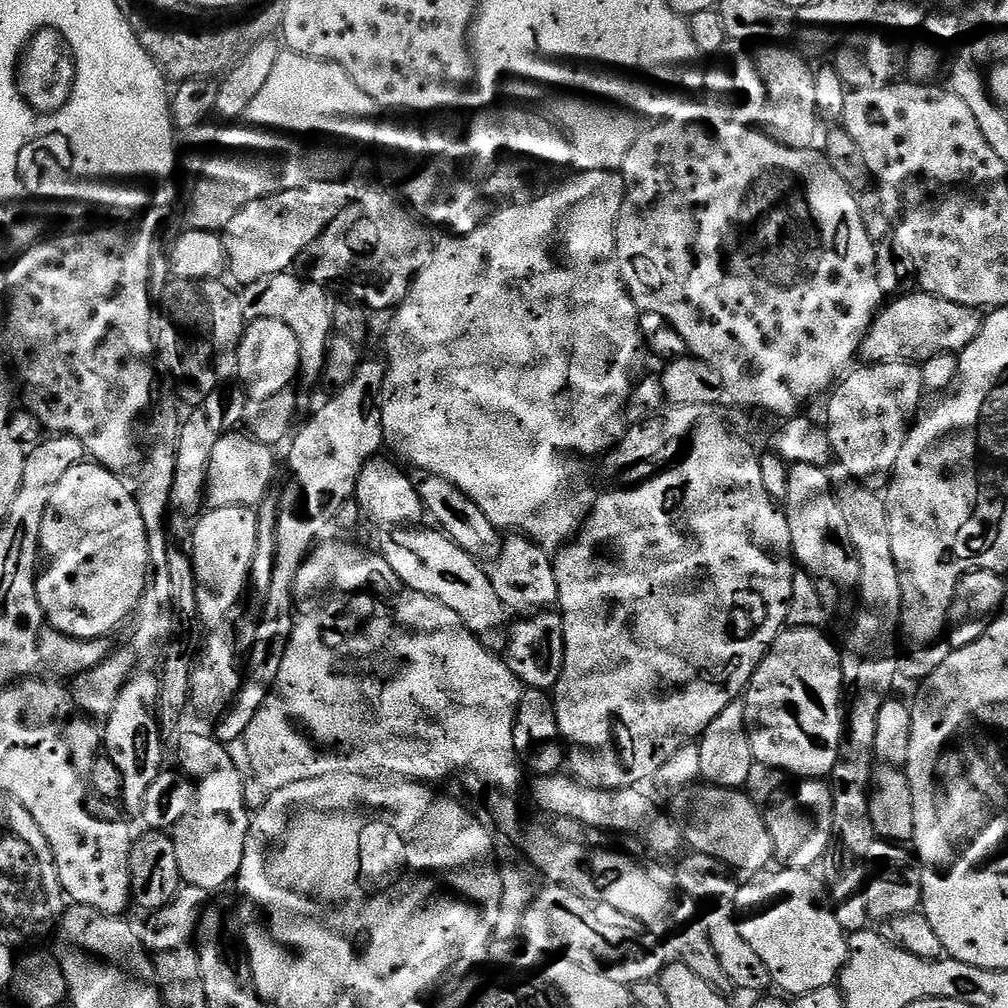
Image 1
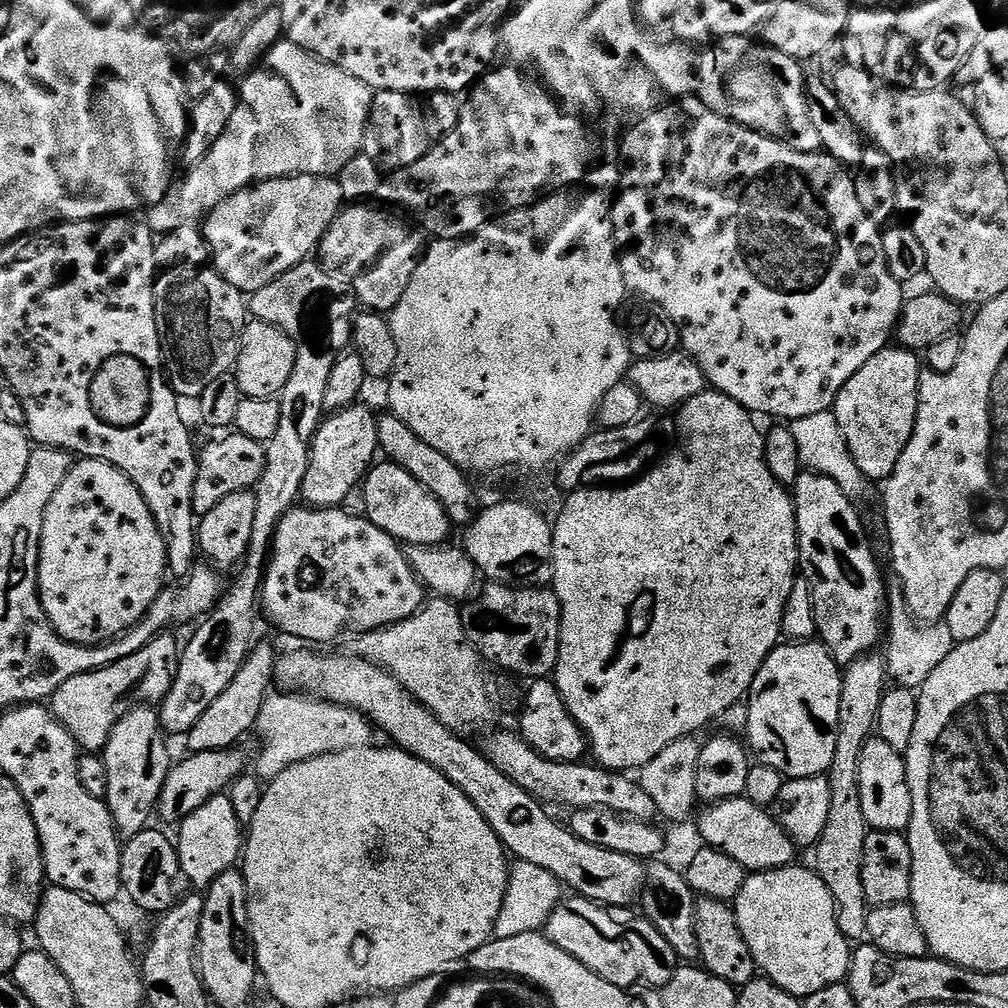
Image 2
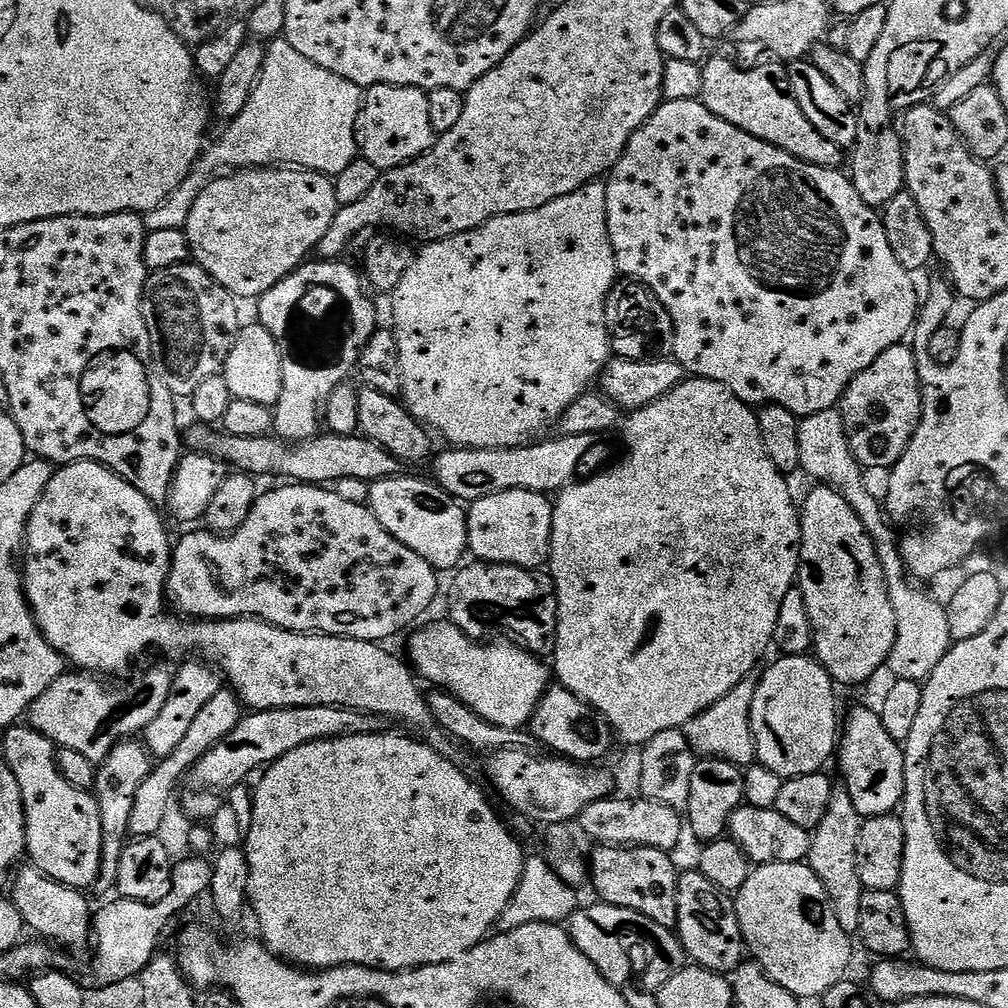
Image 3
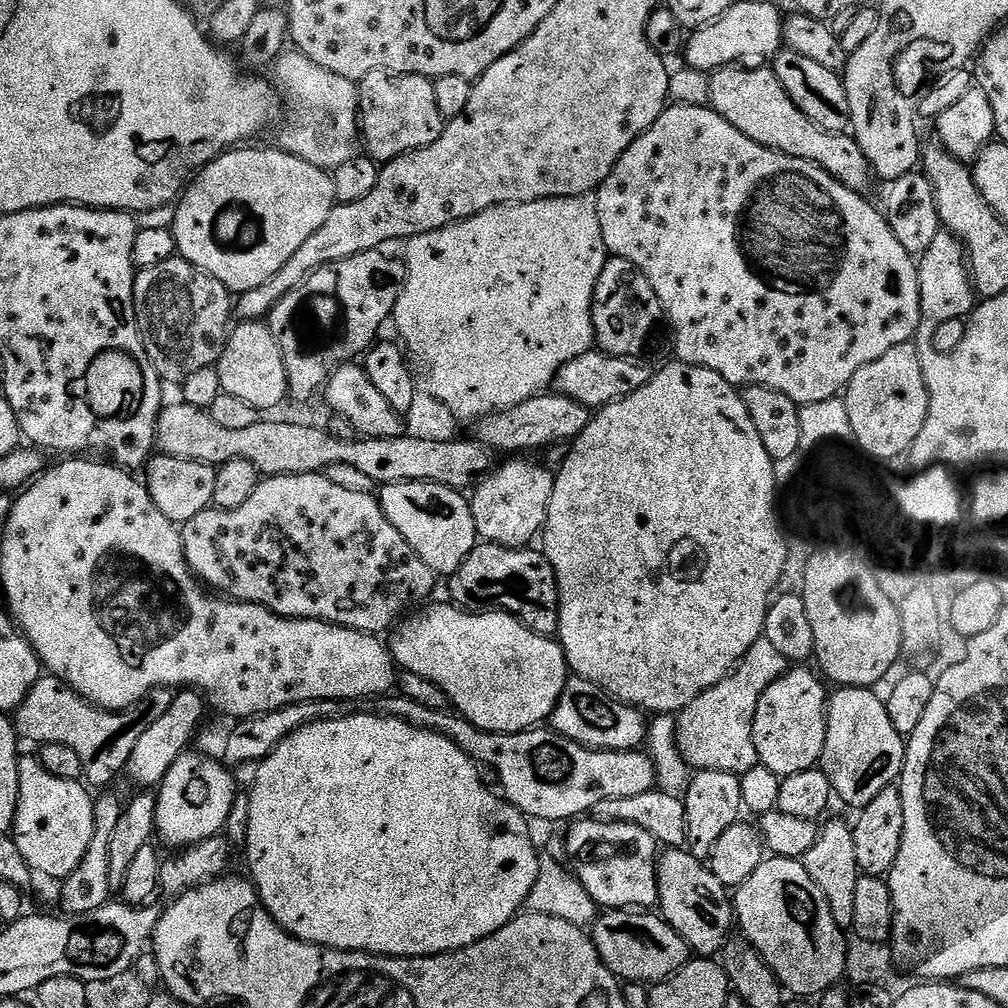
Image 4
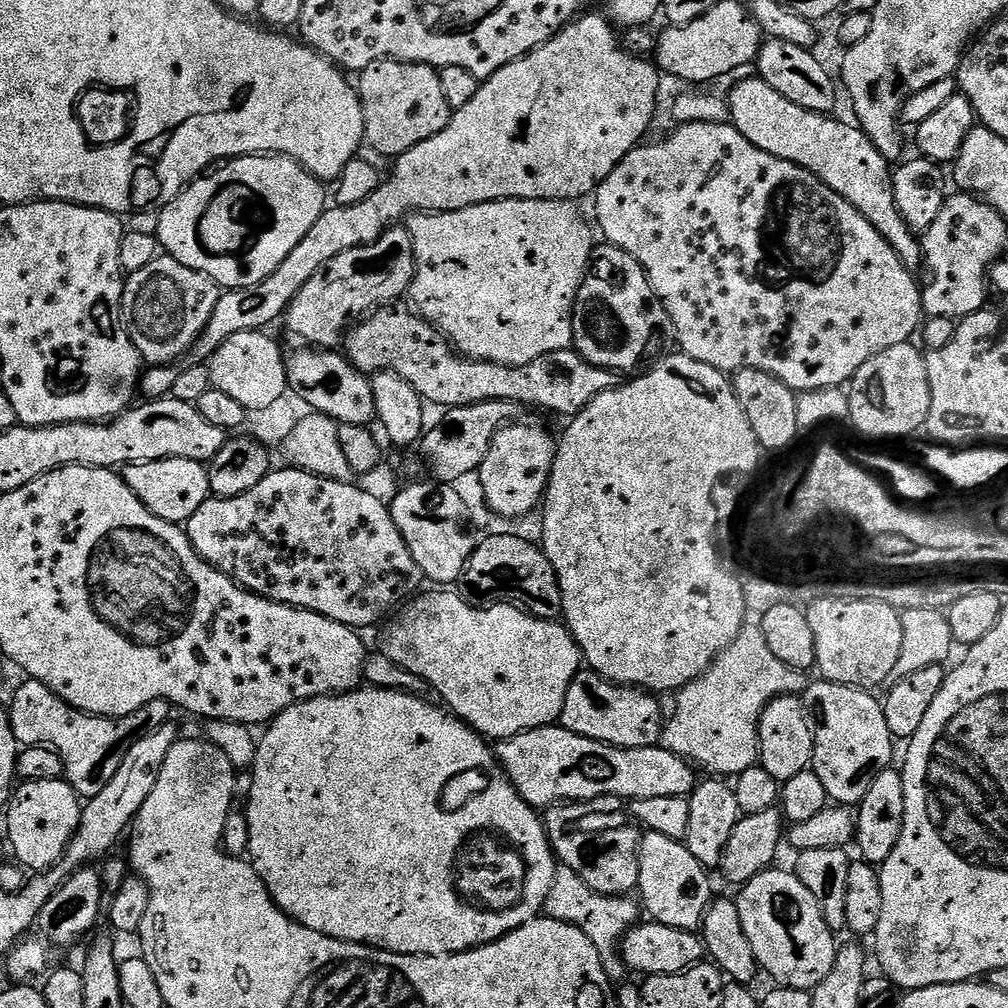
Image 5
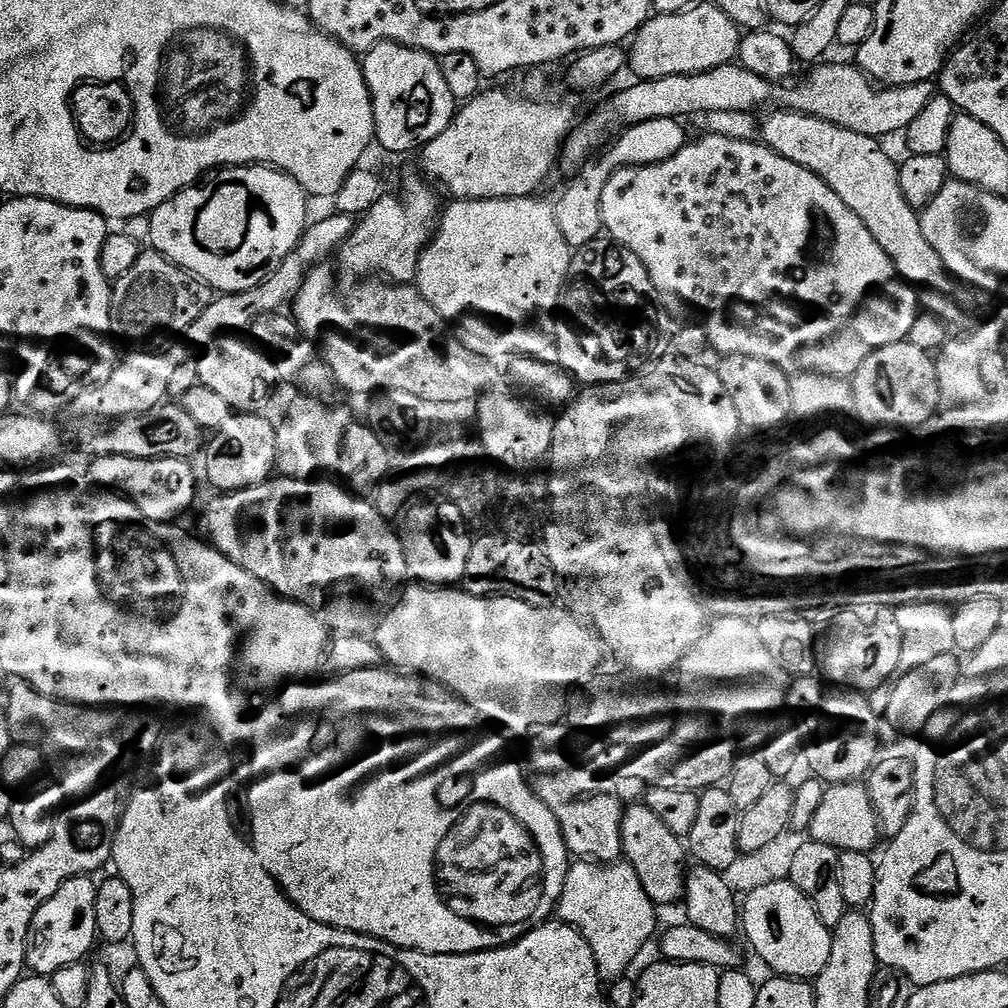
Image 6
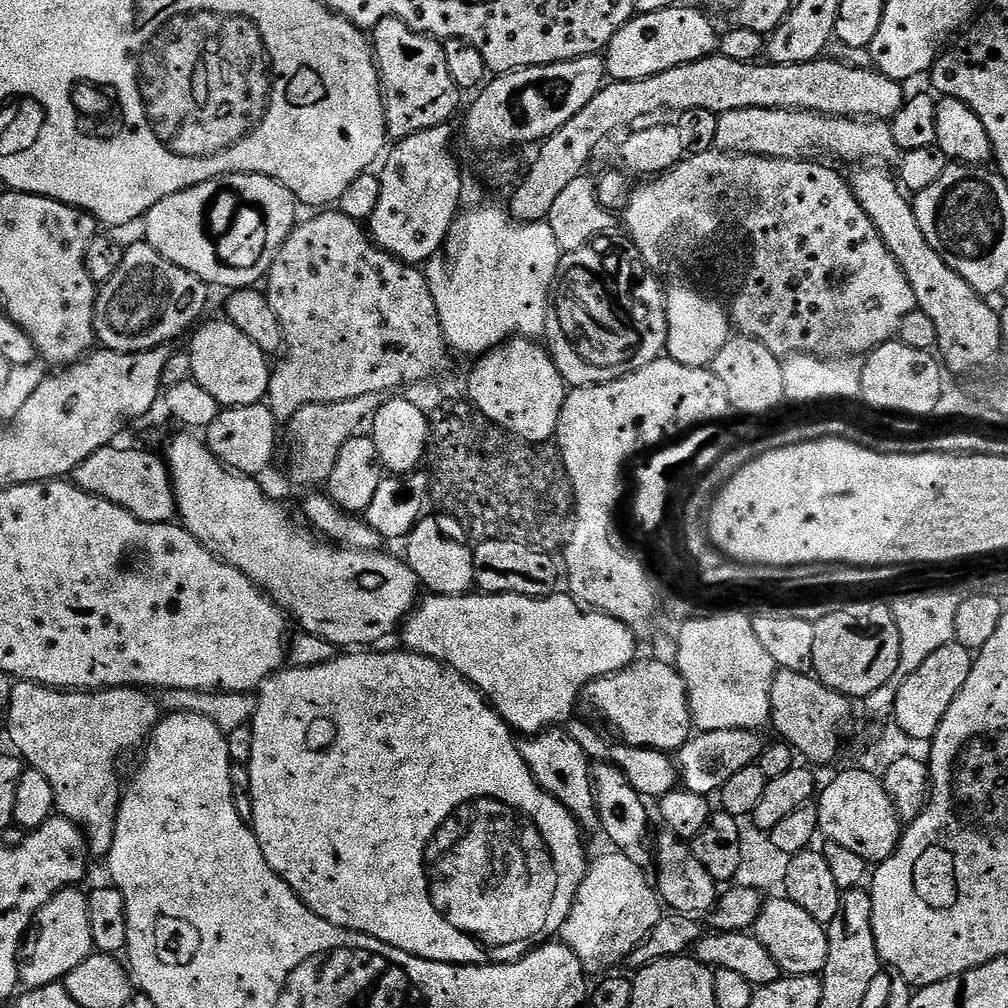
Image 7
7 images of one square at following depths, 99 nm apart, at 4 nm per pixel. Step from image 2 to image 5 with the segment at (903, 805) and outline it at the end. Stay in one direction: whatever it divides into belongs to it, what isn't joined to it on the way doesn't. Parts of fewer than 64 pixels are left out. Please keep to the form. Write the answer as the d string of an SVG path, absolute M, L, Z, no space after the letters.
M813 683L806 693L816 737L810 768L818 774L822 786L826 786L829 801L840 806L858 806L862 798L866 798L866 790L870 790L874 778L894 764L894 738L890 734L890 726L886 726L884 706L879 699L872 697L871 691L863 688L819 683Z

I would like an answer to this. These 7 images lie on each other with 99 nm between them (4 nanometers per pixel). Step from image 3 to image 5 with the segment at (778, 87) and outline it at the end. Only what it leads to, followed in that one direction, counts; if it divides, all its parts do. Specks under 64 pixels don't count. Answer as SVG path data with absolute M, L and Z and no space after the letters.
M759 78L738 81L726 99L732 115L730 122L746 142L816 175L835 194L850 202L850 206L854 206L878 234L886 238L907 268L916 270L919 264L921 267L924 260L922 240L910 230L906 218L902 218L898 210L898 202L894 202L890 162L860 127L852 122L835 120L837 117L832 114L808 112L802 106L794 106L794 102L782 98L774 86Z

